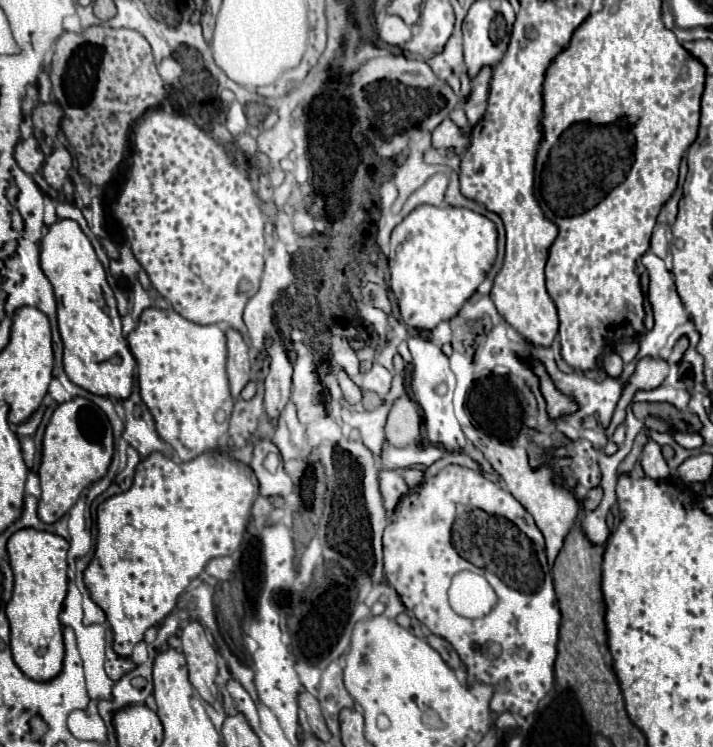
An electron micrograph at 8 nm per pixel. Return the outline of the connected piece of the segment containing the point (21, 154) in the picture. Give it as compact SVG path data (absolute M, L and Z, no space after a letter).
M28 137L28 139L20 139L14 147L14 159L18 161L18 165L28 173L28 175L34 175L42 169L42 163L44 163L44 153L40 151L38 143L34 137Z

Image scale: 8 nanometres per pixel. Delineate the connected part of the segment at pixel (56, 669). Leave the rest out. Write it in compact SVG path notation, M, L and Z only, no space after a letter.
M32 527L18 529L8 539L8 555L14 571L14 591L6 605L6 617L10 621L10 649L16 665L36 681L50 681L62 671L64 641L58 615L68 591L66 553L68 541L64 537Z

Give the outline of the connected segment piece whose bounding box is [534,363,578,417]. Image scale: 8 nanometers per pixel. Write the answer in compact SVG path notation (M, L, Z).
M534 363L534 371L536 371L536 375L540 377L542 393L544 393L546 401L548 401L548 413L550 413L550 417L560 417L560 415L566 415L566 413L572 413L572 411L578 409L578 405L576 405L570 397L562 395L562 393L550 383L550 377L546 375L546 371L544 371L544 367L542 367L540 363Z

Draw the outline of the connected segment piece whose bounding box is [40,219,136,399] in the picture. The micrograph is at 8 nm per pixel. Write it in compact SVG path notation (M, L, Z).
M58 219L48 227L40 241L40 267L56 295L66 375L94 395L126 399L132 391L136 359L122 335L122 323L114 293L106 281L106 271L76 221Z

